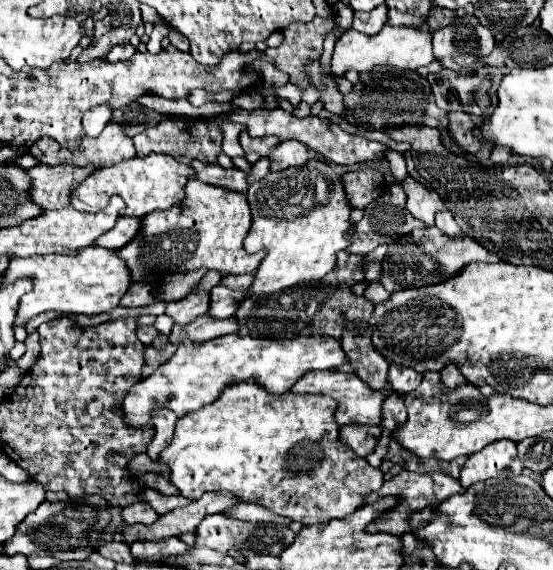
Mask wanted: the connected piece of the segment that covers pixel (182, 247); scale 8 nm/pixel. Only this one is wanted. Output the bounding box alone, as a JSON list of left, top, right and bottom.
[117,179,263,283]

